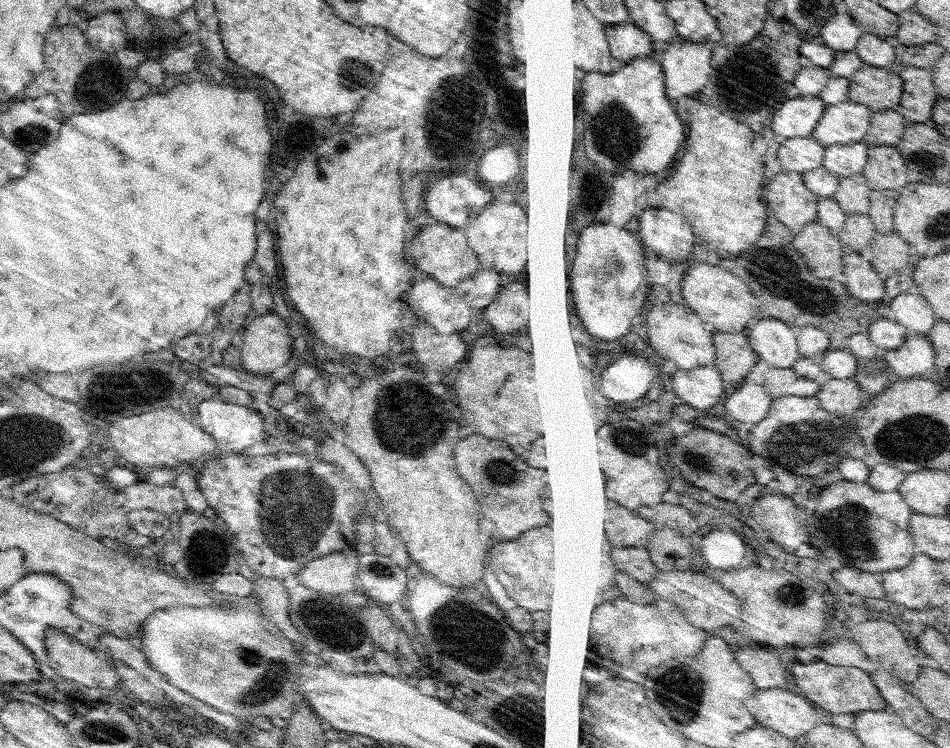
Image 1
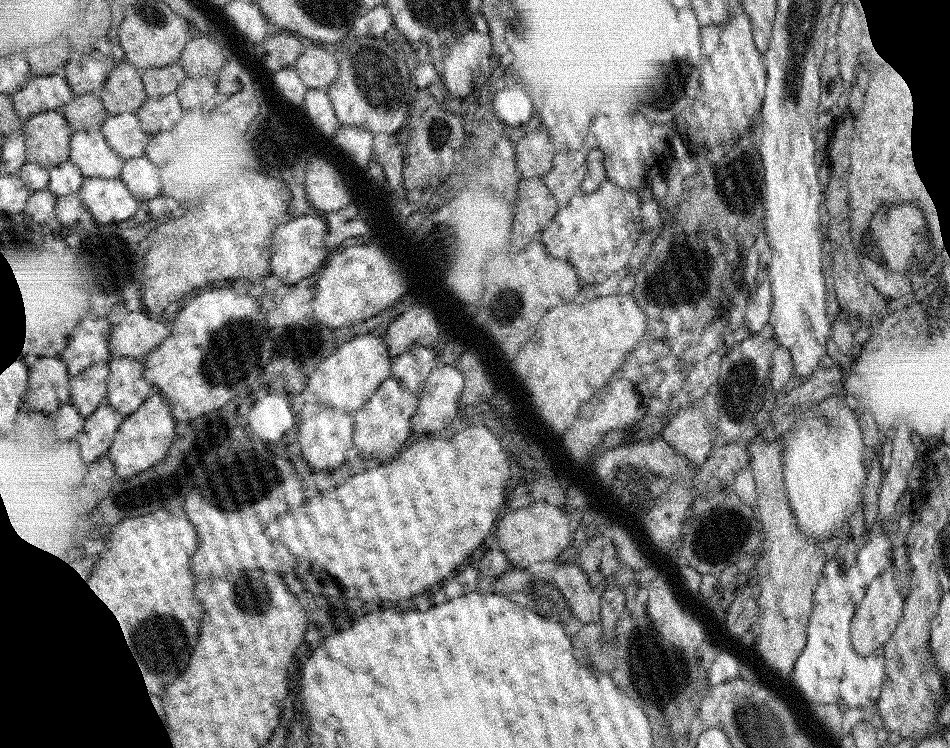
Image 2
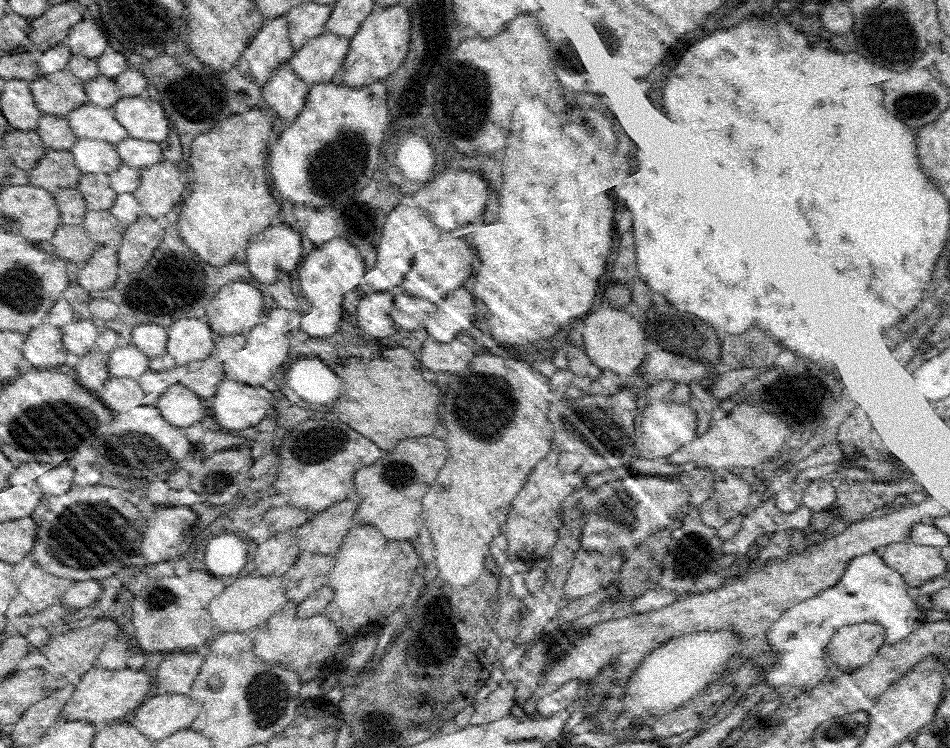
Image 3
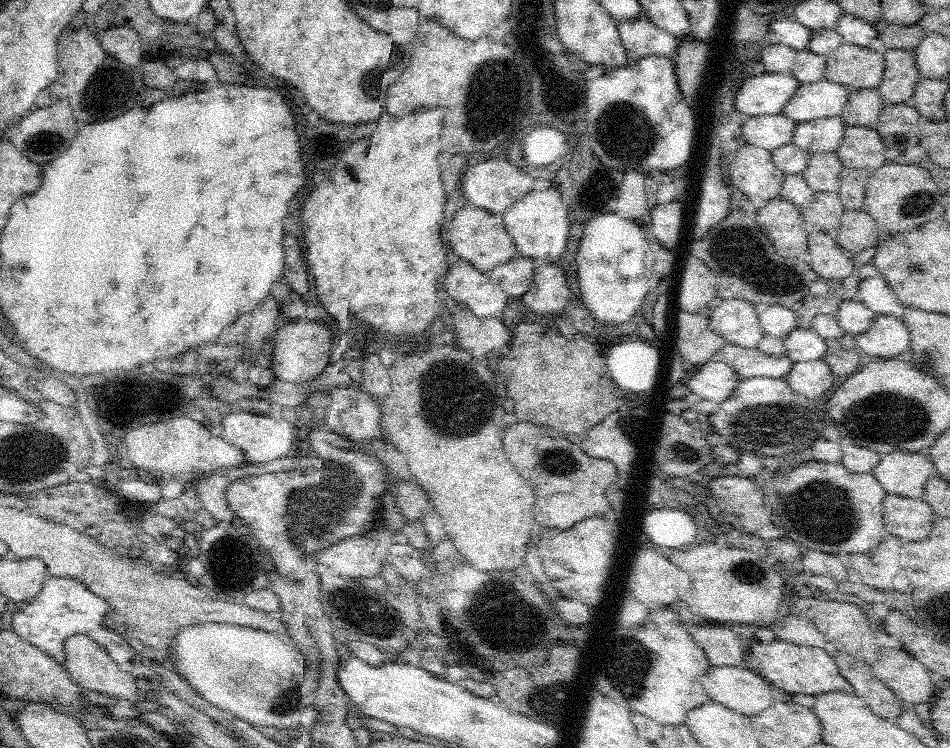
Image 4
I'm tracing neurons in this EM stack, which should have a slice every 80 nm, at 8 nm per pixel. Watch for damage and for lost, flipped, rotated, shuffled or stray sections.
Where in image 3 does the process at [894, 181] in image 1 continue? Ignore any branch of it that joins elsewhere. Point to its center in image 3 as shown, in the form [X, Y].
[58, 171]

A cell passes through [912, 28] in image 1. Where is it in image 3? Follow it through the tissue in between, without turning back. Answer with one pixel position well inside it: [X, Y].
[8, 34]

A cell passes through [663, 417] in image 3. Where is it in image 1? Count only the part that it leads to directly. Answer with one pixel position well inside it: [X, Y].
[235, 428]

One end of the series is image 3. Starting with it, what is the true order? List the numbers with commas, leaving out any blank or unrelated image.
3, 2, 4, 1

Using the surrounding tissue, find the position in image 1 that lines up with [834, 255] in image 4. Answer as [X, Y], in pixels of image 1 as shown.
[871, 272]

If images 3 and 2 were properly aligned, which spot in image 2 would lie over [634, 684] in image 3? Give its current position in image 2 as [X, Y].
[811, 429]

